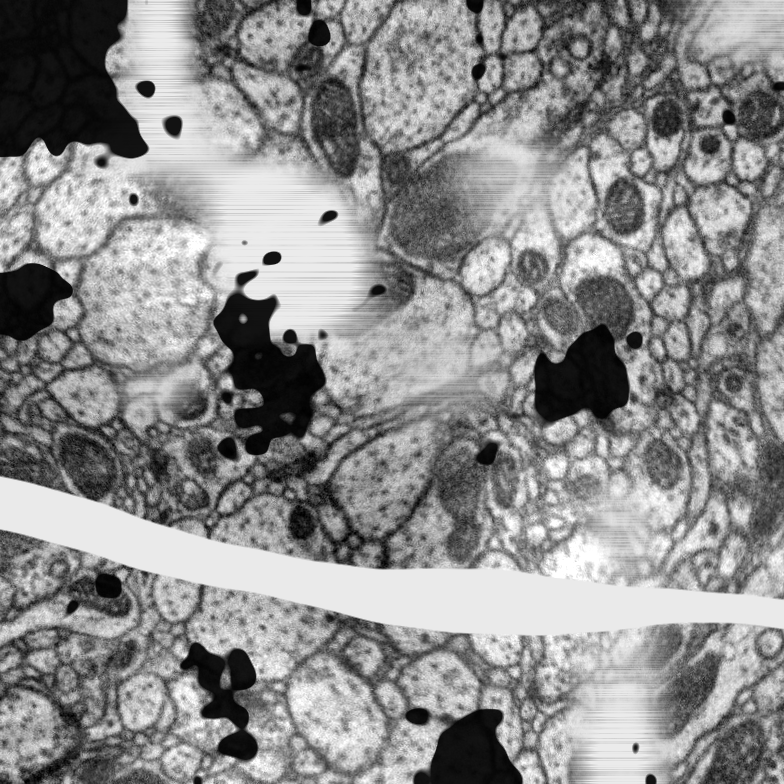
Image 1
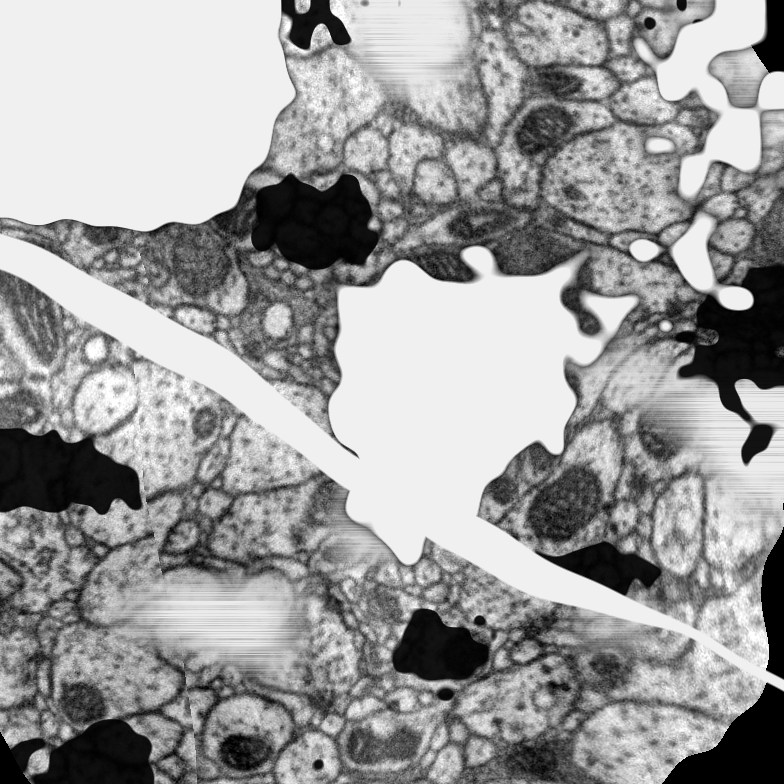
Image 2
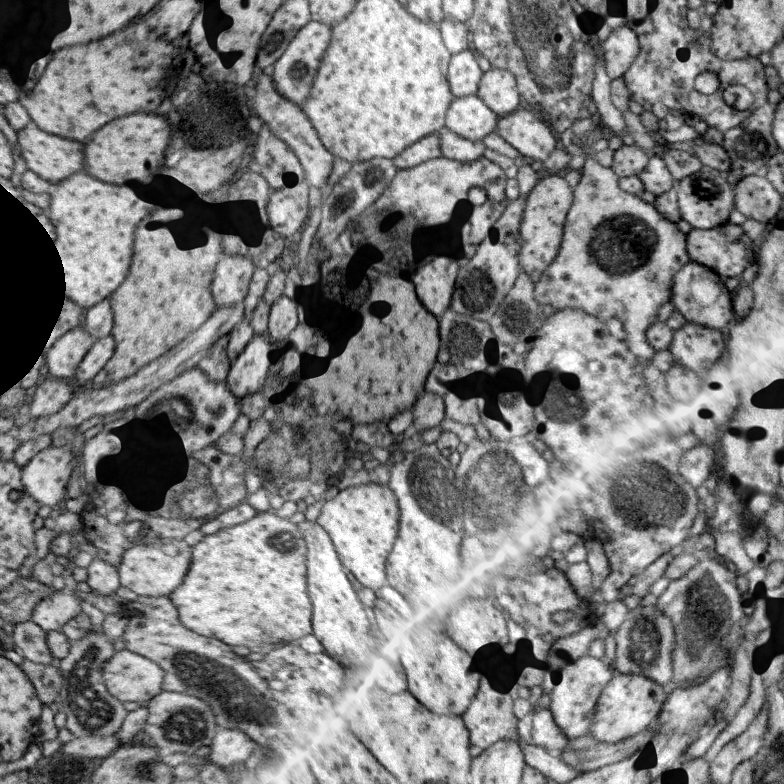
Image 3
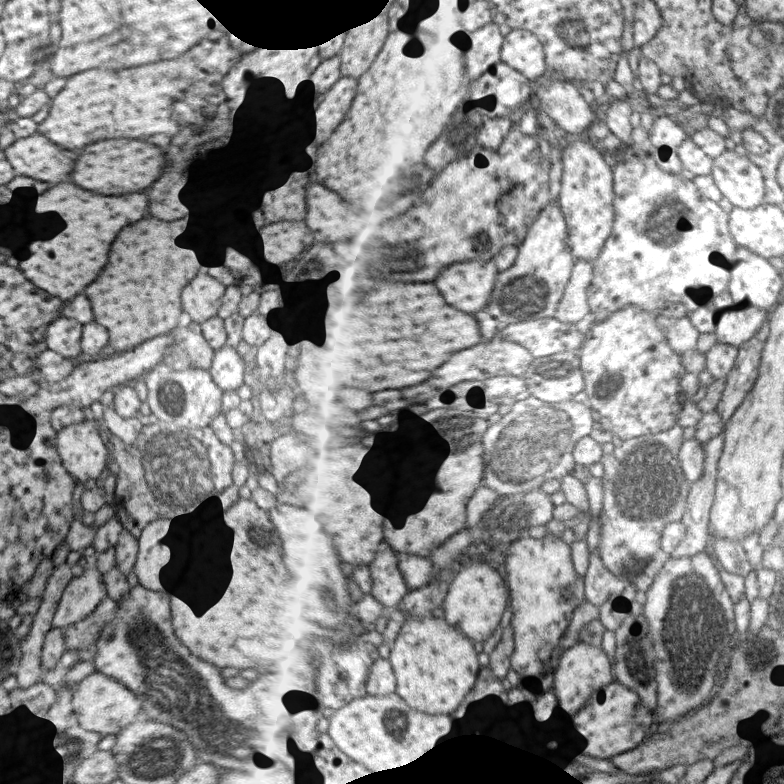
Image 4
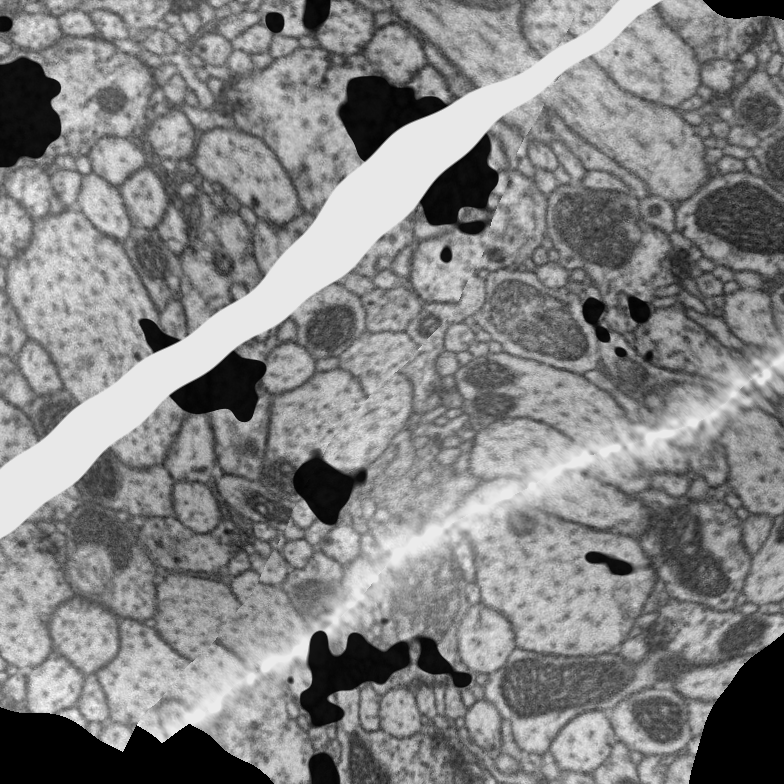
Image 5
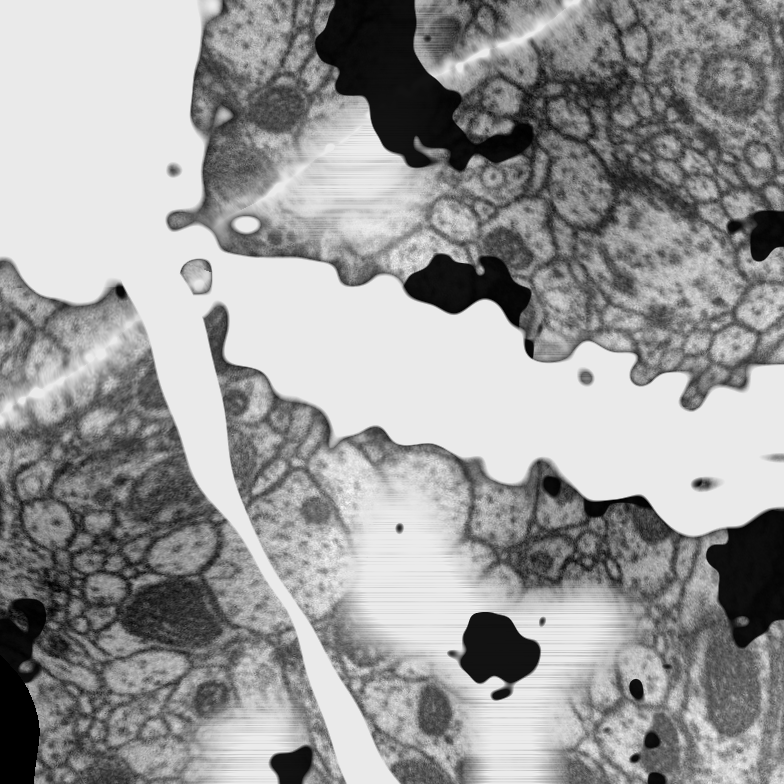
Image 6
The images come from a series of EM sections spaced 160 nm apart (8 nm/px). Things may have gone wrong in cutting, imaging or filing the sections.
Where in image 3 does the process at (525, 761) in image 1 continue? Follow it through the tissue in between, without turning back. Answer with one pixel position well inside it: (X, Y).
(544, 734)

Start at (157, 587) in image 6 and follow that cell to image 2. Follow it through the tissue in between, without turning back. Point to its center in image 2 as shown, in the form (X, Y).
(28, 543)

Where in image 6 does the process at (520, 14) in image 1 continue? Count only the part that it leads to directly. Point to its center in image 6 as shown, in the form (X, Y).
(516, 59)

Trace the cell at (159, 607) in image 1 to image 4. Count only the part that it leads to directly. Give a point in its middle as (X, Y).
(163, 551)

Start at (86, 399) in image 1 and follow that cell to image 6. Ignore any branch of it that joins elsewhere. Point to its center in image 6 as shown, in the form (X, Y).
(50, 523)

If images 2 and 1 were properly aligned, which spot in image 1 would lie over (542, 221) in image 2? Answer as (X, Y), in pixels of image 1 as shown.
(395, 179)

